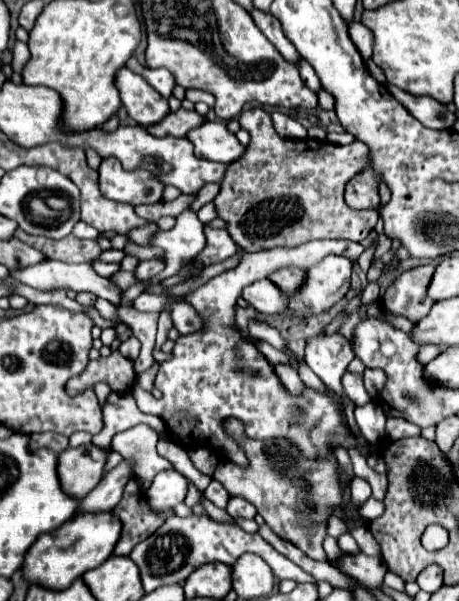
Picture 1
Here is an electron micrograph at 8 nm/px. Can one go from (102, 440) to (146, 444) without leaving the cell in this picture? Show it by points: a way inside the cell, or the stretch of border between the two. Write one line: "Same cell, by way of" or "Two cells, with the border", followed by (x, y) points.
Two cells, with the border (111, 450), (111, 440), (116, 433), (127, 431), (141, 424), (150, 426), (151, 430), (158, 434), (159, 440)

